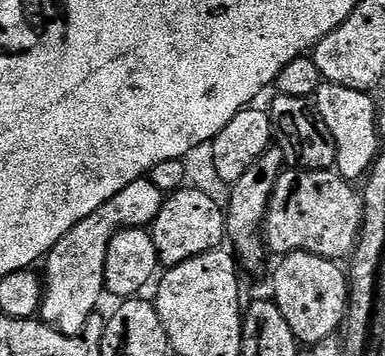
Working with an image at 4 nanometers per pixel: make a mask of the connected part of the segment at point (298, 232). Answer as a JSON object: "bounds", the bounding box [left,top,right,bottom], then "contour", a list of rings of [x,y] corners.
{"bounds":[264,168,363,260],"contour":[[[287,168],[282,171],[278,187],[274,189],[274,199],[266,213],[264,241],[271,255],[285,256],[296,252],[308,252],[321,258],[342,260],[355,249],[362,228],[363,199],[359,191],[353,190],[351,183],[333,169],[304,170]]]}

